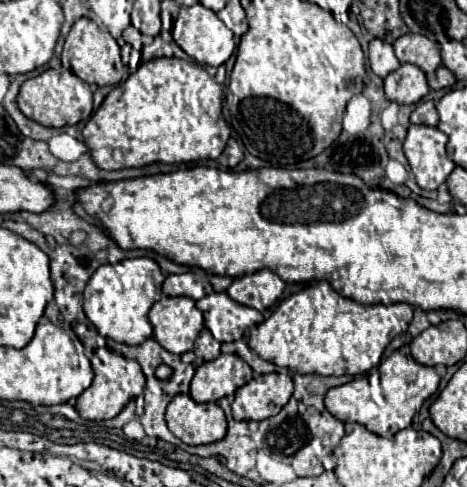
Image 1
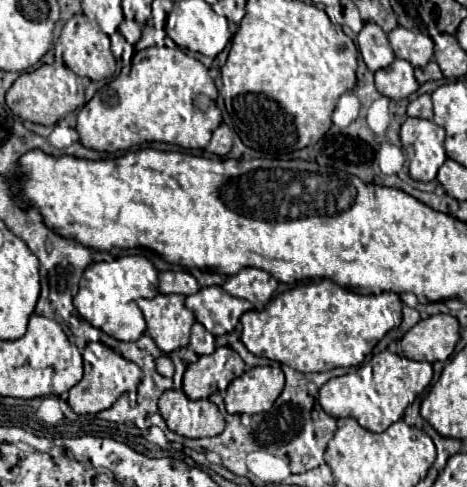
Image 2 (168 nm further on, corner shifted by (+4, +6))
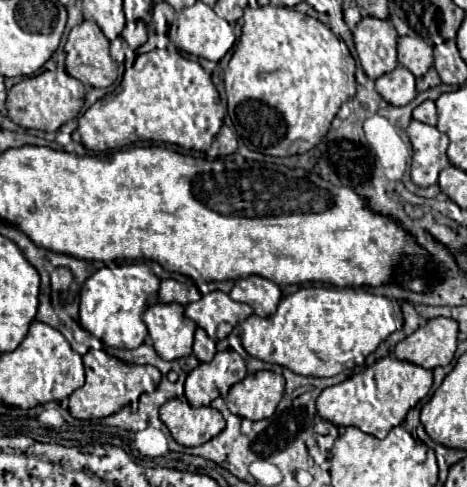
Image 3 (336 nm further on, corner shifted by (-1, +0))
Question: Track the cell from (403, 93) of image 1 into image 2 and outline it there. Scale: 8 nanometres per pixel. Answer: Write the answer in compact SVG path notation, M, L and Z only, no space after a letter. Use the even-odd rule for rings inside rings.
M397 58L397 60L393 60L391 66L377 70L375 86L383 96L387 96L391 100L407 98L419 88L419 84L413 76L413 66L403 58Z

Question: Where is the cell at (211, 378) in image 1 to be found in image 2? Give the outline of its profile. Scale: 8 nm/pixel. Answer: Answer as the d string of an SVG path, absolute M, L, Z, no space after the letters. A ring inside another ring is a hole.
M217 348L211 356L201 356L197 362L189 364L185 374L183 374L183 392L191 398L191 400L201 400L201 398L209 398L213 392L225 392L225 388L239 378L245 372L245 362L241 360L241 356L233 350L233 348Z

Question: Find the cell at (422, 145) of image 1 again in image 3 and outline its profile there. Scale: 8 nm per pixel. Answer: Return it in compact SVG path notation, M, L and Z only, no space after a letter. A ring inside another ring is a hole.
M412 120L408 126L408 136L414 156L410 164L410 177L416 186L432 186L438 182L440 170L448 168L448 136L438 132L438 128L424 122Z

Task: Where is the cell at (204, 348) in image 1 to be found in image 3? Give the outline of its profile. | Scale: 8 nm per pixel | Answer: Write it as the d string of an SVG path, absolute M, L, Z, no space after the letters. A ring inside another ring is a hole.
M198 328L196 330L196 336L194 336L194 352L192 352L200 362L210 362L212 358L214 358L214 354L216 354L216 344L214 344L214 340L210 340L208 338L208 334L202 330L202 328Z

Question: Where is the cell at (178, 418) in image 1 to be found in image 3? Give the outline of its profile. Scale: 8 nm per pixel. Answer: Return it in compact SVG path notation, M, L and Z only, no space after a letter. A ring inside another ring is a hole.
M172 398L160 408L160 420L182 446L200 446L220 434L226 422L216 408L192 408L184 398Z

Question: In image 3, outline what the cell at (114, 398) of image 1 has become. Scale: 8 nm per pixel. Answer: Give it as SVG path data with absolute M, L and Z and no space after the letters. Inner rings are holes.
M88 350L84 356L84 368L86 368L86 384L70 394L70 414L78 420L90 420L90 418L104 418L126 404L137 403L142 392L152 392L160 382L160 372L150 365L118 364L116 358L108 356L102 350Z

